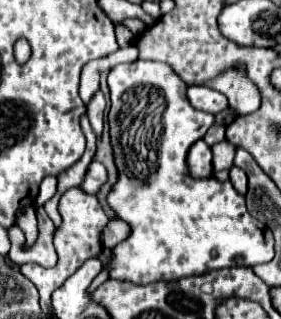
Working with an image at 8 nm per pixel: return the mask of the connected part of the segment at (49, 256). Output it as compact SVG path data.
M37 207L37 221L39 221L39 237L31 245L31 249L25 249L25 253L33 253L33 263L41 267L53 267L57 263L57 253L53 247L53 221L47 217L43 207Z

